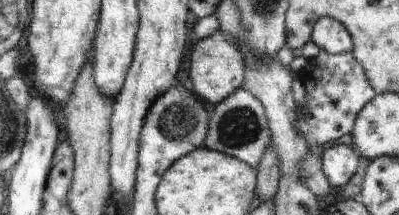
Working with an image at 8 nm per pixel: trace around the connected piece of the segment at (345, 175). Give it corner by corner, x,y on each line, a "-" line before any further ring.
335,145
322,154
322,171
335,189
346,185
359,170
359,156
349,145

